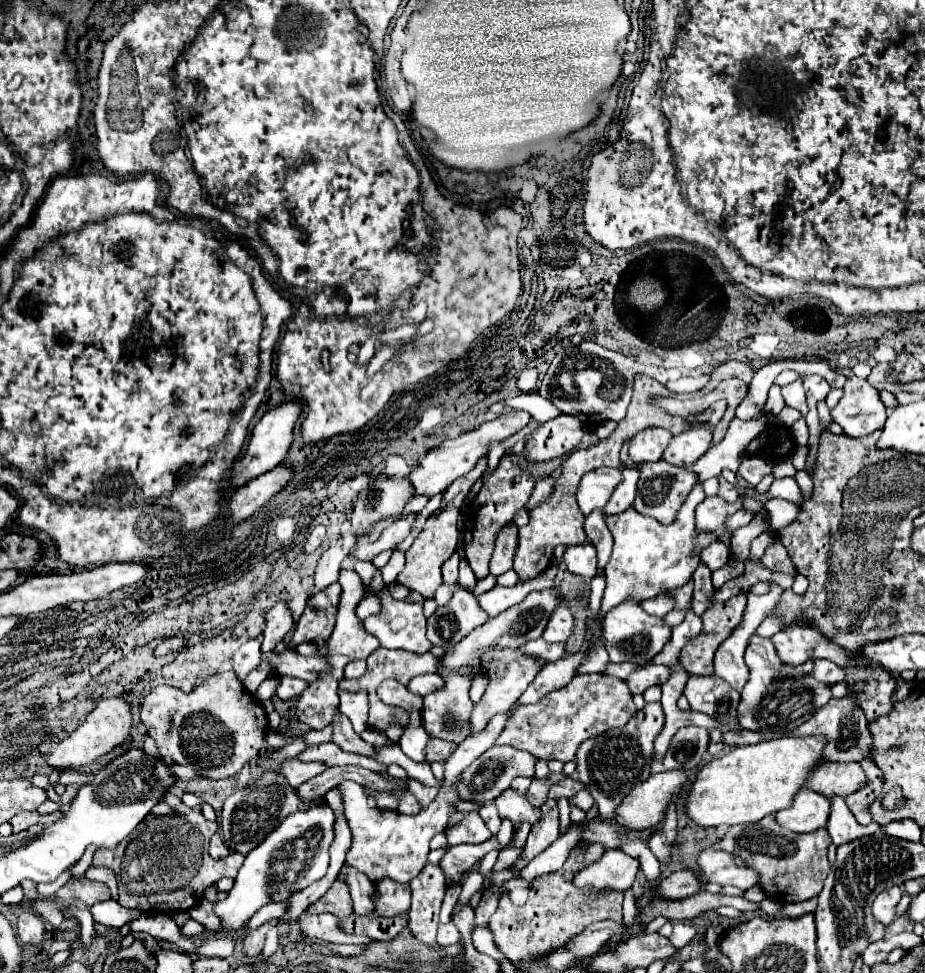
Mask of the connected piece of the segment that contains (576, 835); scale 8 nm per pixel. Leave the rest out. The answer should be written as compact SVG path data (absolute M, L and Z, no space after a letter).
M572 828L568 834L560 836L552 846L548 846L542 854L538 854L528 866L524 866L520 872L516 872L516 876L526 882L532 882L536 876L560 870L570 854L570 850L581 841L582 831L582 828Z

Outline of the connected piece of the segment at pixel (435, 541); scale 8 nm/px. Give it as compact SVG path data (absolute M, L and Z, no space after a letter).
M488 456L482 458L482 462L478 462L478 466L474 466L474 470L470 470L470 474L464 474L462 478L456 478L442 494L442 502L440 502L440 508L426 520L424 524L424 530L416 536L414 544L404 552L406 556L406 566L404 570L398 574L396 582L410 588L410 590L416 590L420 592L422 596L426 598L434 598L436 590L442 586L442 574L440 574L440 566L454 554L456 546L458 546L458 514L460 514L460 506L464 502L464 498L468 496L472 484L484 474L486 470L486 462L488 462Z

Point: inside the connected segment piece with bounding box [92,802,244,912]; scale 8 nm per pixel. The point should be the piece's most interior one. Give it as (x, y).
(175, 879)

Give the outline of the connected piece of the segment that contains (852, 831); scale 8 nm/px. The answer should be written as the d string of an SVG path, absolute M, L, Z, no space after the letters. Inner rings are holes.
M832 796L832 812L830 812L830 820L828 820L828 832L832 836L834 846L848 844L856 838L874 834L878 830L880 830L880 826L876 822L872 822L868 826L860 826L856 822L854 814L850 814L846 802L840 796Z

